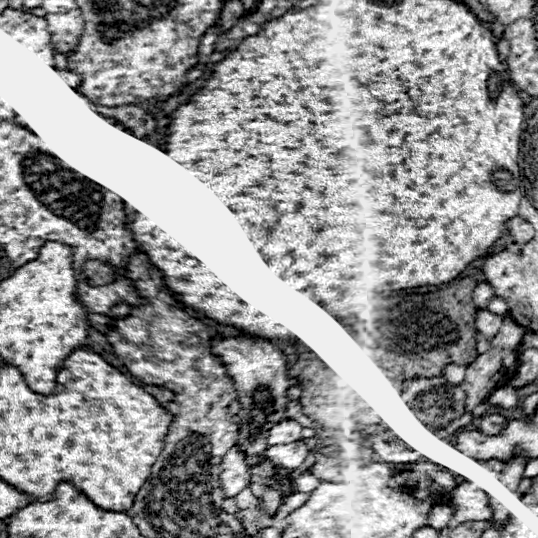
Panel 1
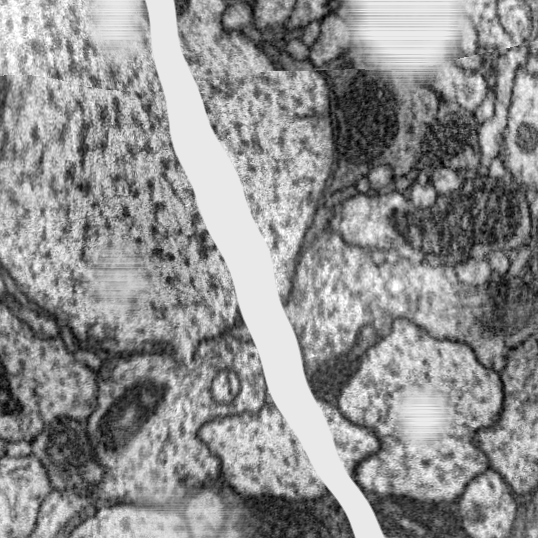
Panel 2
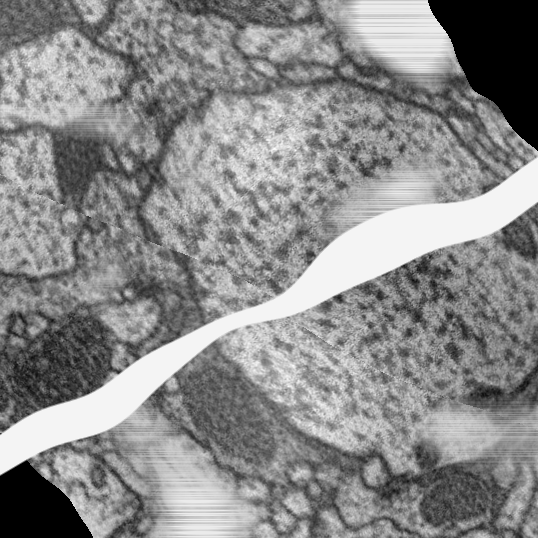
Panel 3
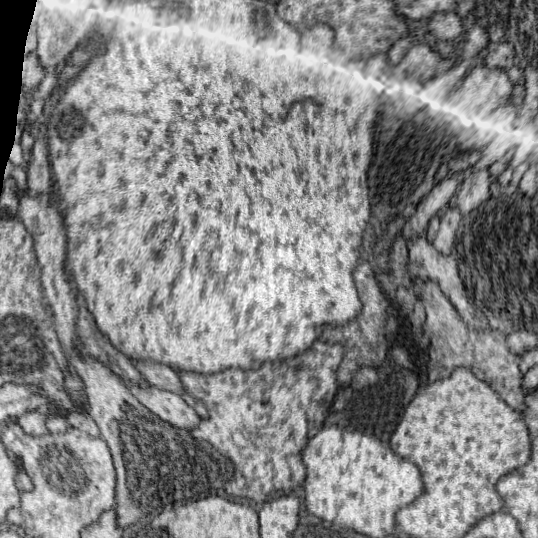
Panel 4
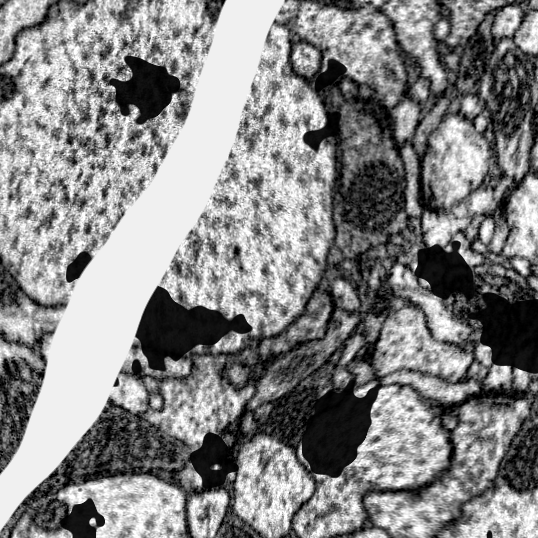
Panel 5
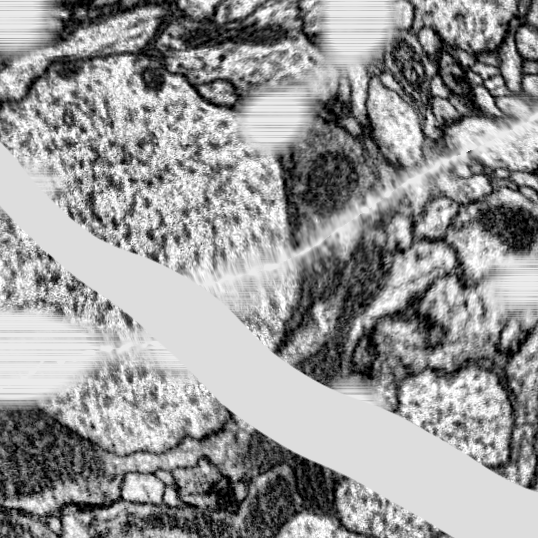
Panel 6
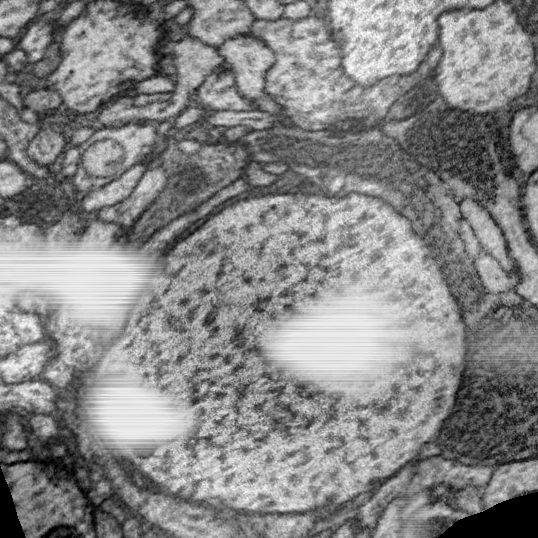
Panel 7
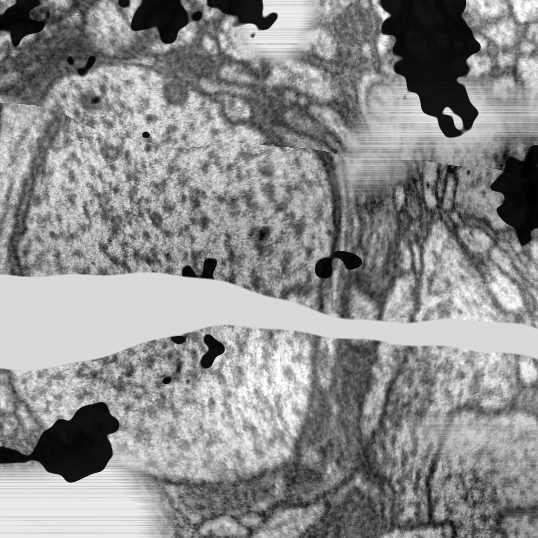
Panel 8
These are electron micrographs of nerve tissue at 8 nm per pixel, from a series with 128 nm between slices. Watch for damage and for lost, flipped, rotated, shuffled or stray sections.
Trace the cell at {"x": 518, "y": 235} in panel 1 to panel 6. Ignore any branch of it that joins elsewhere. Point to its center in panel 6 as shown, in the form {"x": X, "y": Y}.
{"x": 218, "y": 91}

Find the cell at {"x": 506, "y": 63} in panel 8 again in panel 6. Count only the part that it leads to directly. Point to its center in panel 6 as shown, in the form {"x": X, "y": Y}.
{"x": 512, "y": 60}

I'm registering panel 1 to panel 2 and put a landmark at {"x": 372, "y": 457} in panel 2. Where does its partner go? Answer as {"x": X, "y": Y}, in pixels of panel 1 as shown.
{"x": 25, "y": 393}

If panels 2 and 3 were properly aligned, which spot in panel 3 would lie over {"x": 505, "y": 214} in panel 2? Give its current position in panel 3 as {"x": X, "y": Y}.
{"x": 52, "y": 380}

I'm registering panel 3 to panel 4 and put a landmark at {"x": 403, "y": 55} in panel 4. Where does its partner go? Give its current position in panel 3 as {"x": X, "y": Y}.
{"x": 301, "y": 482}

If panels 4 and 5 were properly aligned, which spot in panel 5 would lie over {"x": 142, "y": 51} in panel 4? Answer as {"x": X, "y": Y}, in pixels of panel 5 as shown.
{"x": 81, "y": 14}

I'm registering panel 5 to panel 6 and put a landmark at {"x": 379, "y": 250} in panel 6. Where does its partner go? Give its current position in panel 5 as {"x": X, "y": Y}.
{"x": 392, "y": 282}

